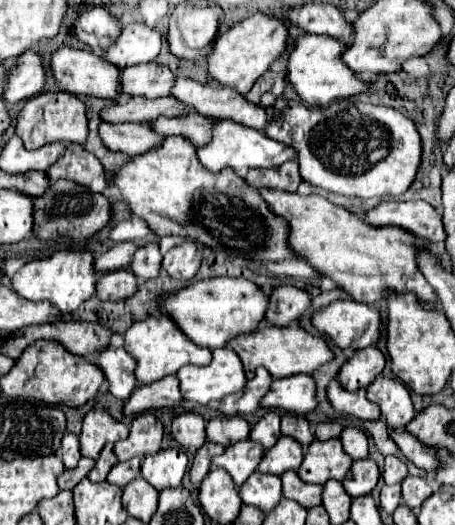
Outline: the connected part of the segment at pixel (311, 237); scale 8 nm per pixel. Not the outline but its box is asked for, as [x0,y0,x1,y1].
[259,190,437,308]

